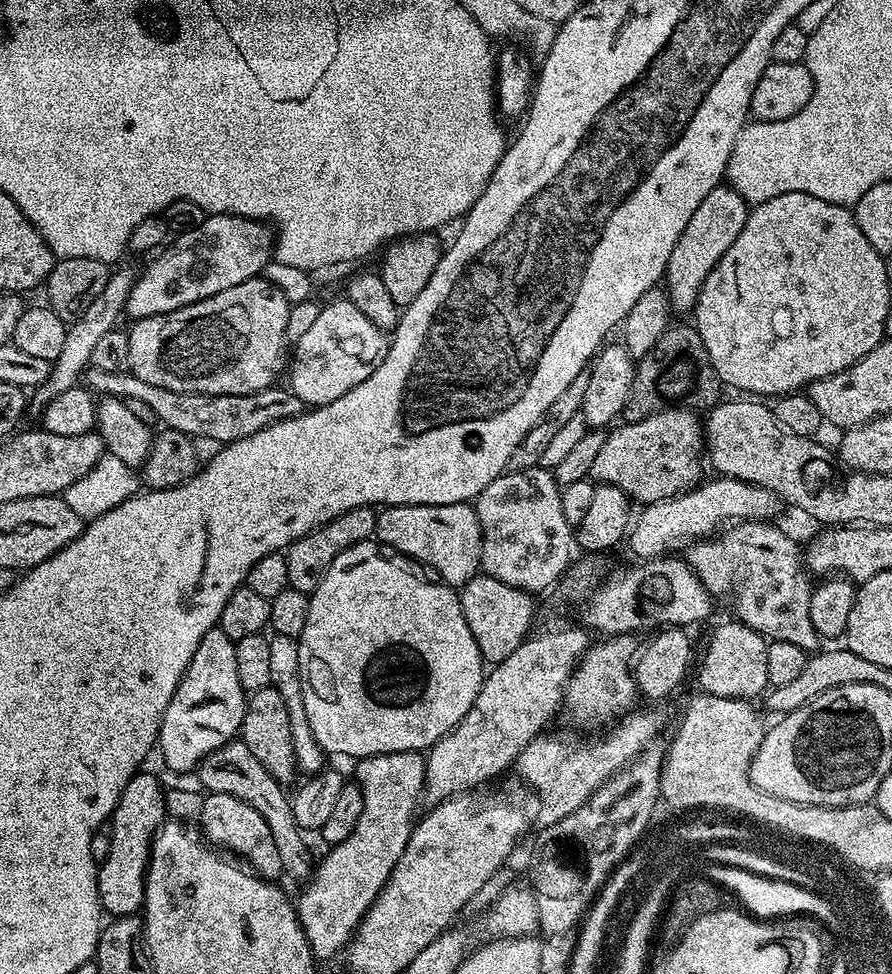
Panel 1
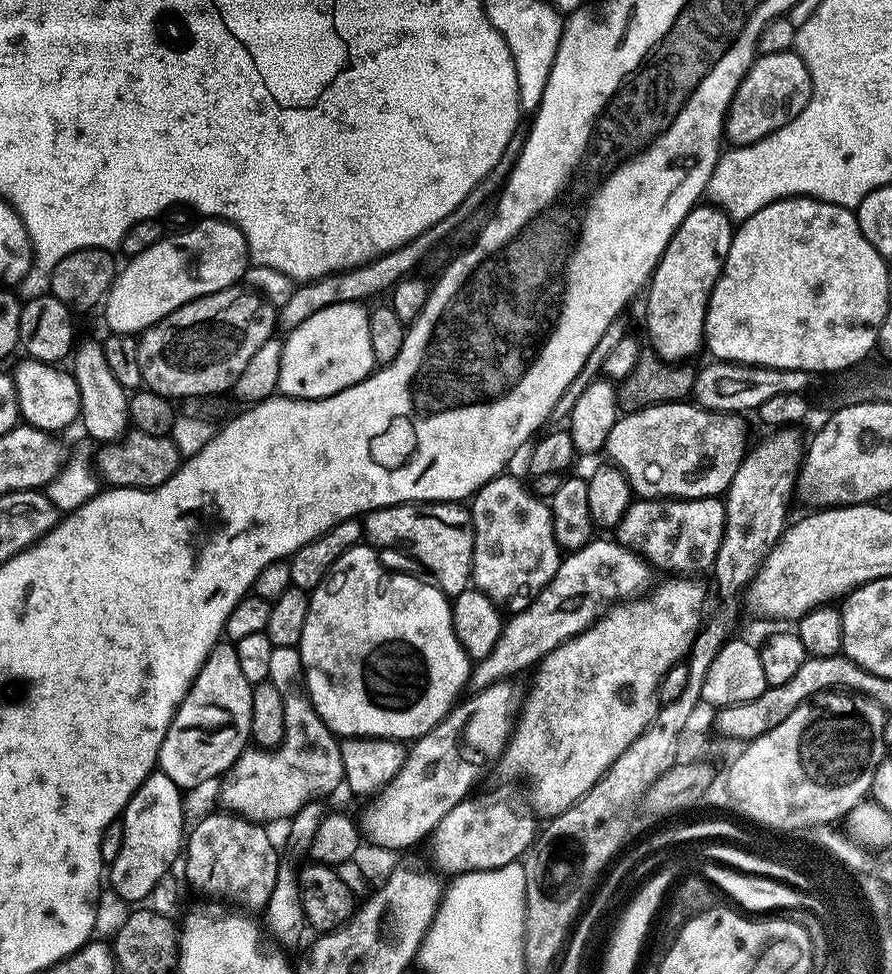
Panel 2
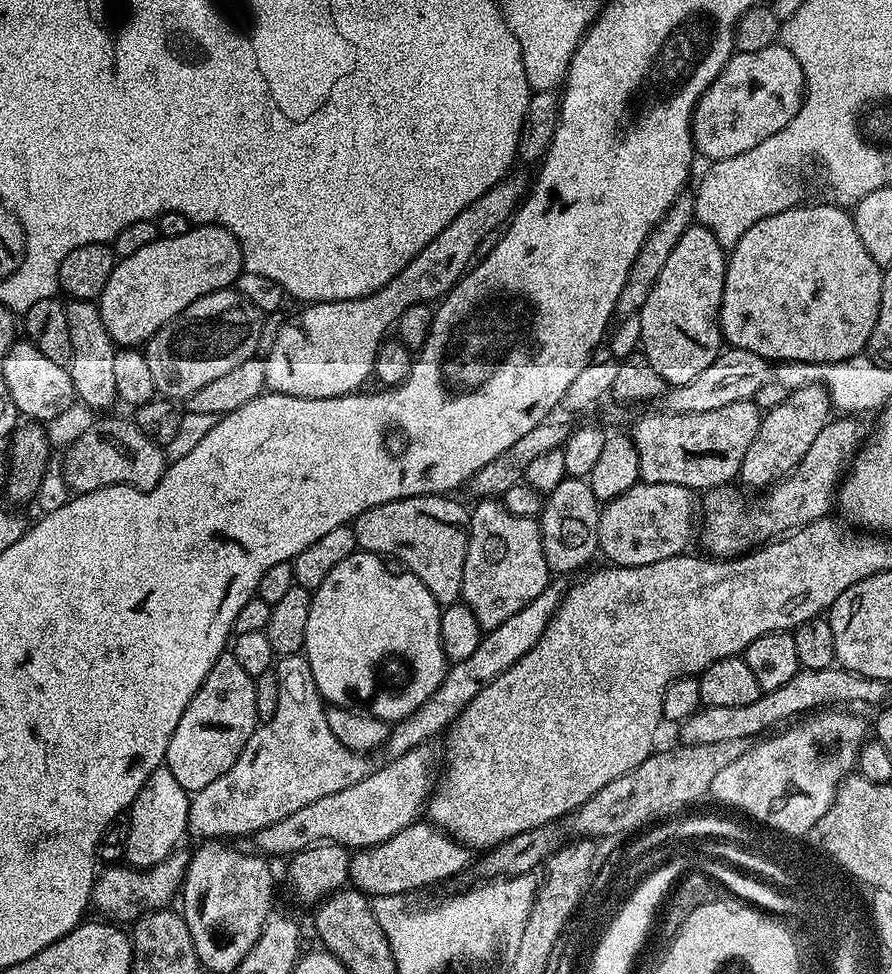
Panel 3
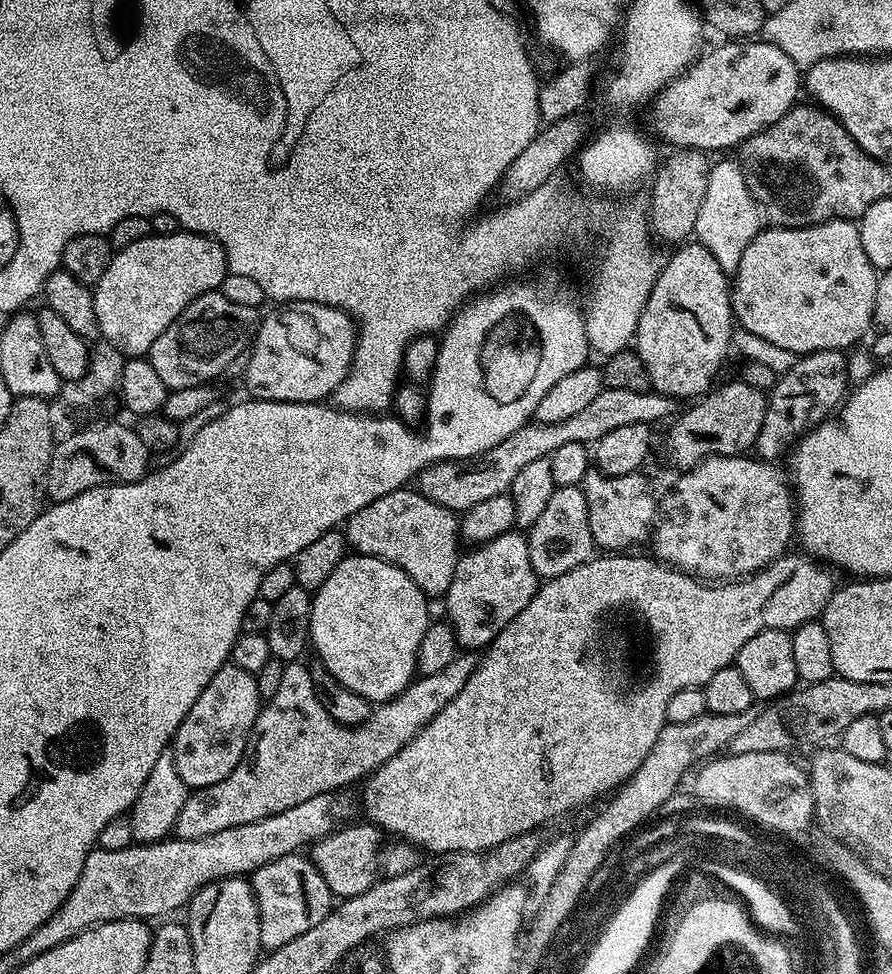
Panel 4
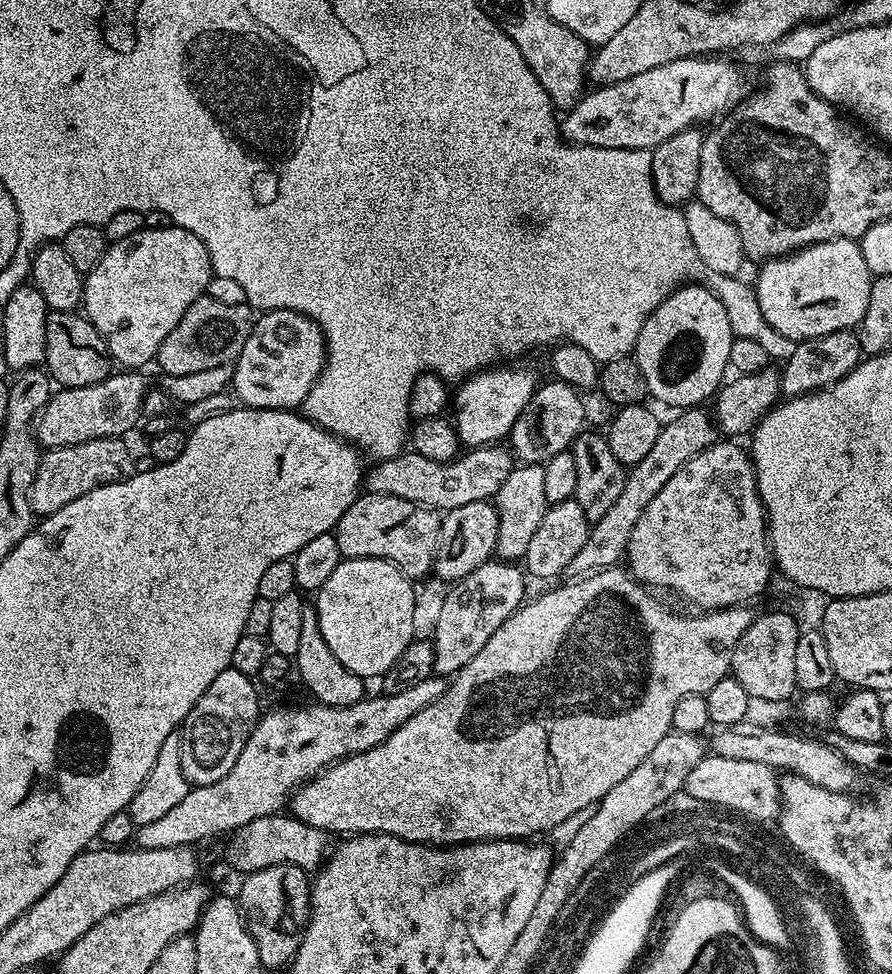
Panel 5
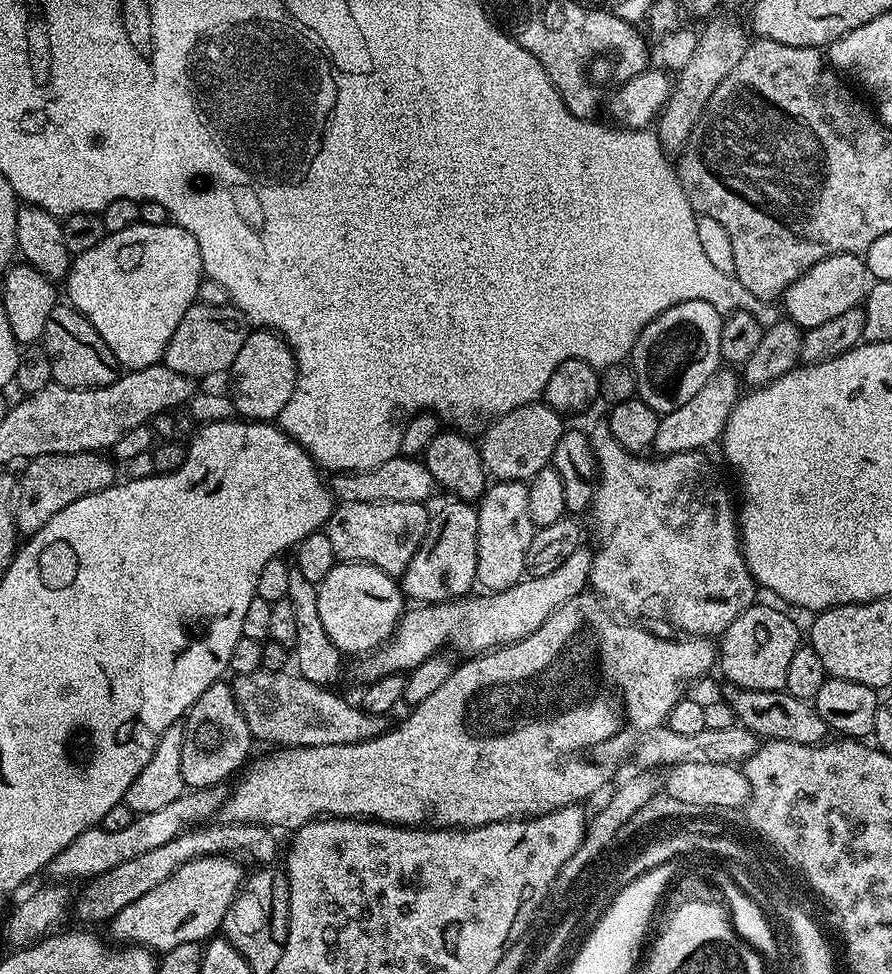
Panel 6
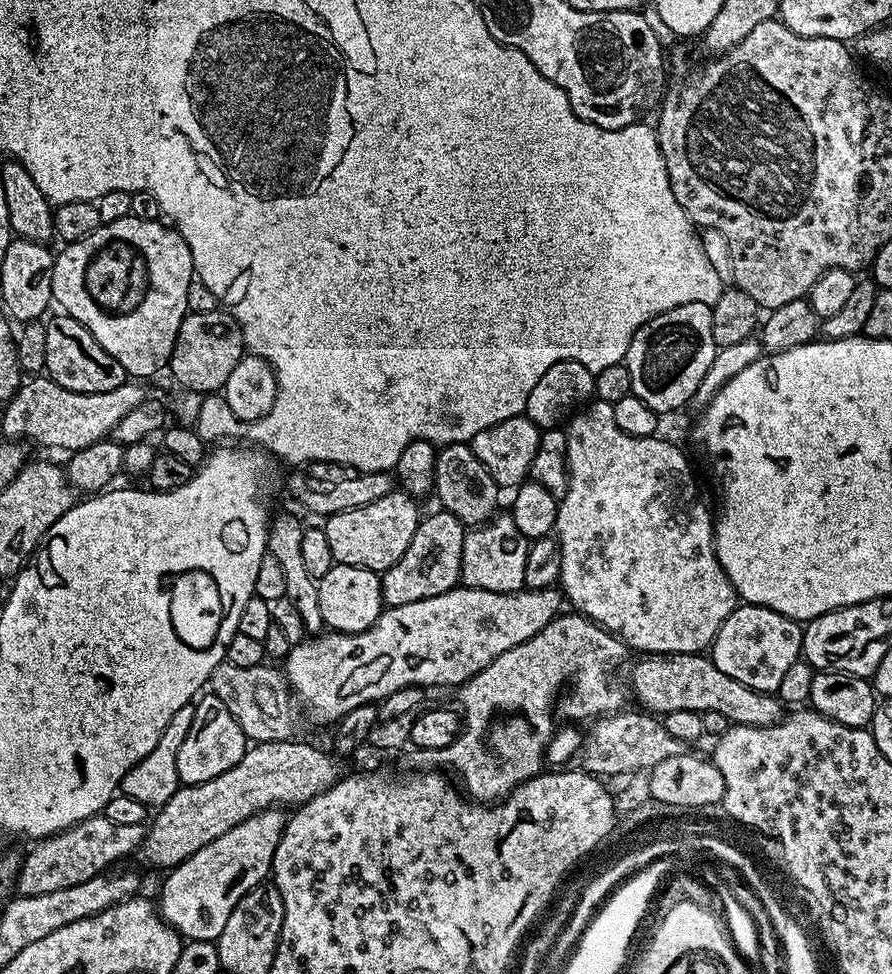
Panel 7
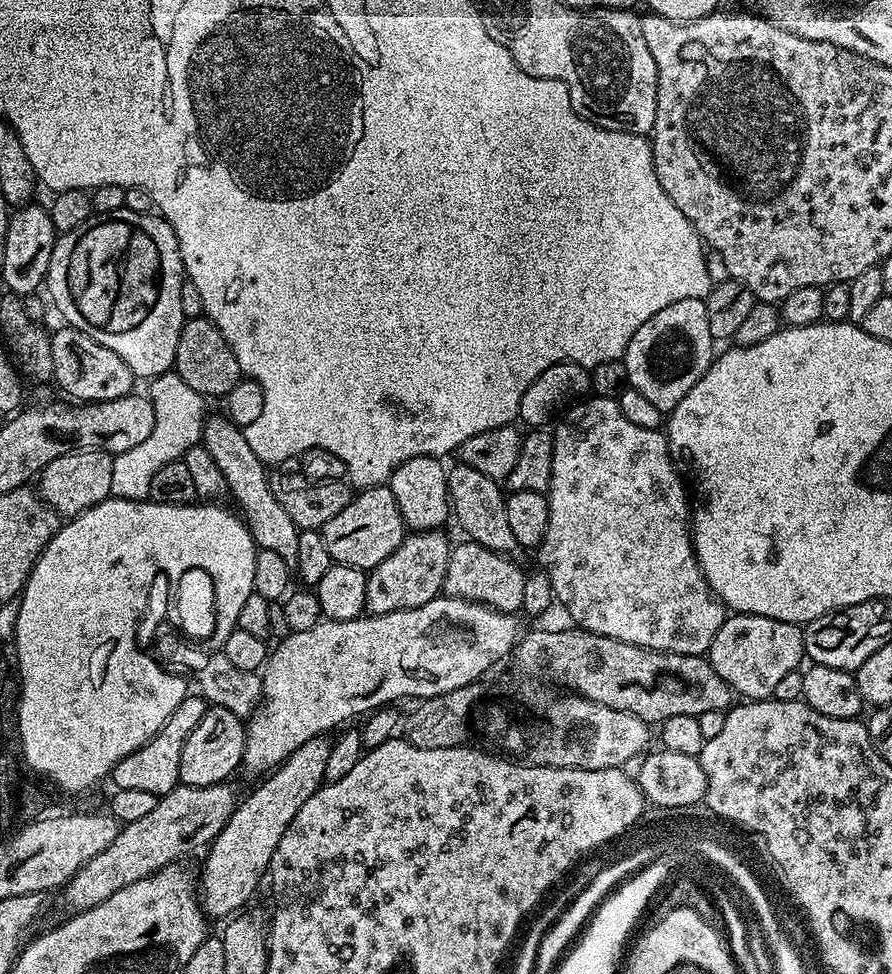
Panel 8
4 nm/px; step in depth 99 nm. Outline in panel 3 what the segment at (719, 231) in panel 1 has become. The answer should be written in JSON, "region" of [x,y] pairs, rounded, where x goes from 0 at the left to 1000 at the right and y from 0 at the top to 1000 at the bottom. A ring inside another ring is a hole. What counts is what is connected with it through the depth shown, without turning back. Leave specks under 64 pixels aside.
{"region":[[[778,228],[751,257],[729,306],[717,316],[717,352],[720,364],[742,384],[746,395],[757,396],[783,388],[809,360],[807,311],[812,297],[814,256],[794,234]]]}

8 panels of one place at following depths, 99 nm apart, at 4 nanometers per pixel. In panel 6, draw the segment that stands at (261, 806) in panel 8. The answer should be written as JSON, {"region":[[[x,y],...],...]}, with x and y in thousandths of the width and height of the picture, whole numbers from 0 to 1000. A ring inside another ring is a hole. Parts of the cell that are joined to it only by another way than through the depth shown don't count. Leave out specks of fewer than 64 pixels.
{"region":[[[228,879],[205,887],[186,906],[173,910],[173,914],[159,918],[155,926],[146,926],[141,934],[137,934],[123,946],[126,961],[139,971],[156,971],[169,975],[175,979],[189,977],[195,971],[205,969],[224,969],[241,962],[248,956],[253,934],[258,934],[260,924],[269,915],[269,909],[276,902],[275,888],[259,879]]]}

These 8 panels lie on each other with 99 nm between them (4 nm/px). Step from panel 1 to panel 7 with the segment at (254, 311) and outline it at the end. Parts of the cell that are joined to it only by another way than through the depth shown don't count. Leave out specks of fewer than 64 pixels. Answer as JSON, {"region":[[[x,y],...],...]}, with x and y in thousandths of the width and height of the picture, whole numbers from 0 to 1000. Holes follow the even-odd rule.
{"region":[[[243,318],[235,322],[212,320],[200,339],[188,378],[194,388],[203,394],[203,399],[223,405],[246,403],[253,388],[258,388],[262,376],[267,376],[274,364],[276,358],[269,332],[254,318]]]}

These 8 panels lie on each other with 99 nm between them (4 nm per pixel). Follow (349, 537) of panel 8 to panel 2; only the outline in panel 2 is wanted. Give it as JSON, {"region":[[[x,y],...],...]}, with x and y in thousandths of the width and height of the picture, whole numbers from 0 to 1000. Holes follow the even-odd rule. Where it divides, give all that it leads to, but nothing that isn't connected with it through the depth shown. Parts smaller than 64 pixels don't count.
{"region":[[[467,515],[465,517],[443,517],[425,522],[411,527],[407,531],[408,548],[414,560],[423,564],[450,563],[459,567],[478,586],[479,590],[487,597],[489,603],[496,605],[498,611],[510,614],[518,610],[529,600],[529,578],[531,577],[531,548],[529,543],[528,525],[516,515]]]}

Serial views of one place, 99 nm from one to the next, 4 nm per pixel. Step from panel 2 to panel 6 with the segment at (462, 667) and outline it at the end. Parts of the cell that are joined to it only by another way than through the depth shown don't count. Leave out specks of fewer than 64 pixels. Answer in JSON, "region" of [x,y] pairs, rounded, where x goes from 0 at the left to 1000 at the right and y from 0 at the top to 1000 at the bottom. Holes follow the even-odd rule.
{"region":[[[378,577],[370,589],[361,593],[354,609],[357,630],[365,651],[370,651],[370,659],[379,663],[382,671],[390,672],[391,669],[395,676],[425,665],[439,652],[455,627],[455,613],[450,601],[414,579]]]}

